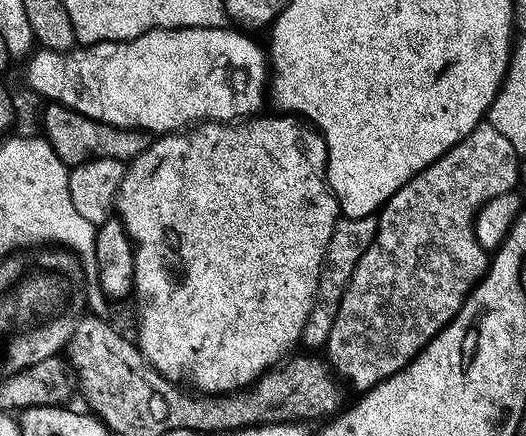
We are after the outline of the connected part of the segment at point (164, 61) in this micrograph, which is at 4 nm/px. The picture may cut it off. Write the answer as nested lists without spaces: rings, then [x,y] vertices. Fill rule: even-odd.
[[[235,27],[227,28],[151,29],[131,41],[102,41],[100,45],[76,47],[70,53],[39,49],[26,62],[27,85],[37,96],[48,97],[48,102],[112,125],[114,129],[166,135],[186,131],[205,121],[238,123],[254,118],[262,110],[259,108],[263,105],[263,92],[269,89],[269,57],[264,46],[262,49],[253,38],[246,37],[251,35]]]

